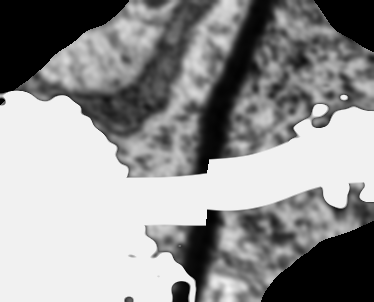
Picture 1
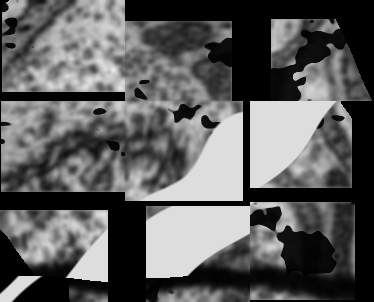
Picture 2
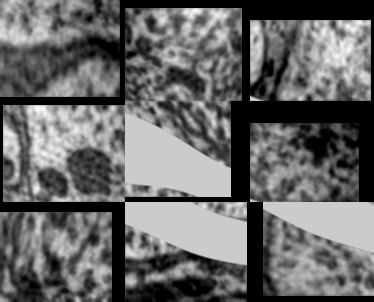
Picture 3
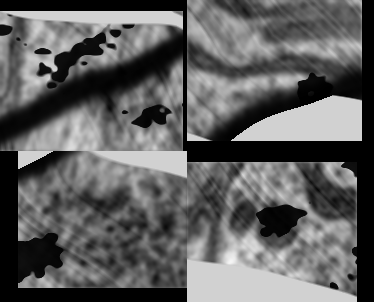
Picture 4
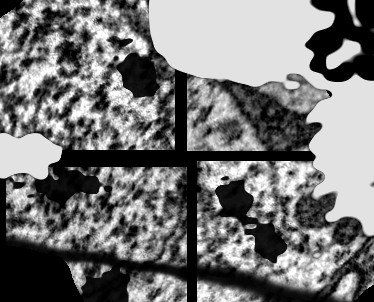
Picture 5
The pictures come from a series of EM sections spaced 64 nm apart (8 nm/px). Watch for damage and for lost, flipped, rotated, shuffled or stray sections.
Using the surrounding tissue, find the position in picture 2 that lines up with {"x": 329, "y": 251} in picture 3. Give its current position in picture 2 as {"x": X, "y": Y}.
{"x": 92, "y": 40}

